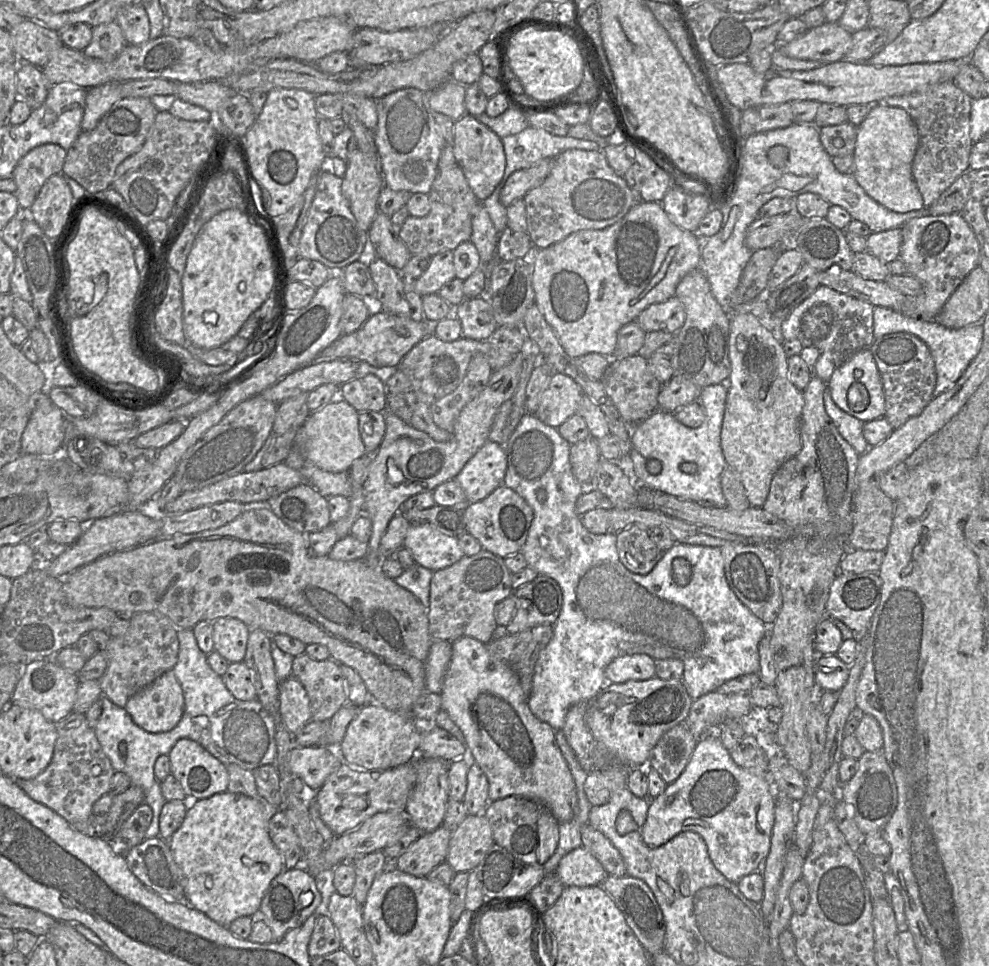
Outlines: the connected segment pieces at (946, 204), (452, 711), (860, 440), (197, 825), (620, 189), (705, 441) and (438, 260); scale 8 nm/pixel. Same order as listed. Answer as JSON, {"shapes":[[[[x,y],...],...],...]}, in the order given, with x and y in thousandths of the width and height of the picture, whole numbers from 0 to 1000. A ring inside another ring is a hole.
{"shapes":[[[[980,175],[972,182],[970,182],[949,204],[945,207],[939,214],[935,214],[939,219],[939,223],[948,224],[956,223],[962,220],[972,220],[975,213],[978,210],[980,205],[980,200],[982,197],[982,179],[983,177]]],[[[466,659],[457,665],[457,678],[444,719],[446,735],[454,740],[470,763],[473,785],[486,795],[493,806],[495,830],[515,824],[535,826],[550,832],[565,852],[579,848],[582,844],[582,816],[562,768],[562,757],[537,737],[523,698],[501,681],[492,668],[477,659]]],[[[836,402],[833,406],[833,421],[850,451],[869,471],[875,469],[880,462],[873,451],[874,437],[849,423]]],[[[231,819],[191,831],[190,827],[184,830],[189,837],[187,847],[183,855],[168,872],[183,903],[187,933],[229,960],[242,949],[260,948],[265,931],[275,911],[288,900],[286,887],[271,862],[272,850],[282,836],[275,834],[265,825],[254,826]]],[[[576,154],[559,165],[559,173],[552,185],[530,203],[533,240],[542,258],[553,257],[576,242],[592,237],[611,237],[628,228],[647,205],[634,188],[615,170],[613,161],[606,156]]],[[[735,396],[718,399],[709,404],[707,416],[714,432],[706,443],[691,440],[681,430],[664,424],[657,432],[639,442],[637,472],[641,496],[647,503],[680,512],[689,518],[731,526],[735,524],[729,504],[730,490],[735,481],[729,464],[729,446],[736,409]],[[655,475],[664,475],[669,479],[669,488],[664,492],[656,490],[653,483]],[[693,478],[706,482],[703,491],[694,491],[689,487]]],[[[451,259],[437,266],[431,281],[423,289],[413,291],[413,298],[425,306],[442,304],[460,287],[458,260]]]]}

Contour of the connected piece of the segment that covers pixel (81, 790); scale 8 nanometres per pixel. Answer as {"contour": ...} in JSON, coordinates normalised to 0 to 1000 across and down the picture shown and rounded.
{"contour":[[[71,737],[56,751],[58,765],[49,793],[36,804],[16,807],[16,811],[32,828],[57,841],[76,859],[96,865],[91,854],[93,834],[108,821],[115,796],[85,739]]]}

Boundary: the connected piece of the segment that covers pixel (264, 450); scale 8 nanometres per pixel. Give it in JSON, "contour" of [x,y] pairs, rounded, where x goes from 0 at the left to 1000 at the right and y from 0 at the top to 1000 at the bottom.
{"contour":[[[304,407],[281,418],[271,453],[246,488],[261,488],[287,478],[297,462],[297,454],[302,443],[314,428],[310,420],[310,411],[311,407]]]}

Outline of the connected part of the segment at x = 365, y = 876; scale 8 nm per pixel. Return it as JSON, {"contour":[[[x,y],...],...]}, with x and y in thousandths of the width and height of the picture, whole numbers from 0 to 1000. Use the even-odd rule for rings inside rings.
{"contour":[[[387,881],[376,882],[351,892],[356,893],[360,906],[356,928],[363,937],[367,938],[379,908],[391,900],[395,893]]]}

